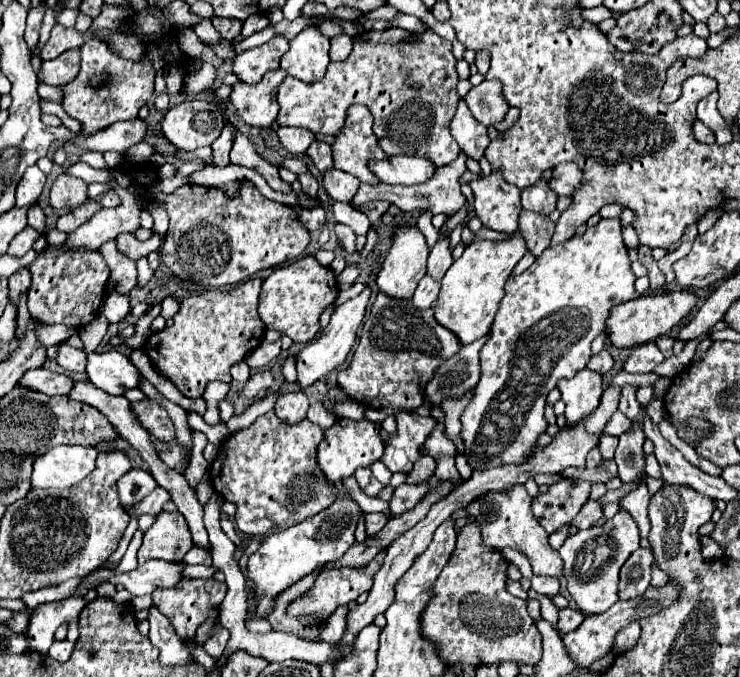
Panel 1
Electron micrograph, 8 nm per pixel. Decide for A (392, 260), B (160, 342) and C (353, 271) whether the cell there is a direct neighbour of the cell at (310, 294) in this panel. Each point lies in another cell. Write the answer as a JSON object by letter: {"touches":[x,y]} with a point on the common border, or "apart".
{"A":"apart","B":{"touches":[257,307]},"C":{"touches":[337,282]}}

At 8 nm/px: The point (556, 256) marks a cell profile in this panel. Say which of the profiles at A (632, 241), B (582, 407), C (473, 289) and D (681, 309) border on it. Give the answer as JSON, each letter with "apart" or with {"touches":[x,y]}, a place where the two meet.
{"A":{"touches":[623,239]},"B":{"touches":[571,376]},"C":{"touches":[499,303]},"D":{"touches":[613,308]}}

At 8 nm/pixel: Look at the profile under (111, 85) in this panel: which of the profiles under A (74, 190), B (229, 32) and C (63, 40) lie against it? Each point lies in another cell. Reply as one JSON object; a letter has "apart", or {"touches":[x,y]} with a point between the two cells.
{"A":"apart","B":"apart","C":{"touches":[87,40]}}

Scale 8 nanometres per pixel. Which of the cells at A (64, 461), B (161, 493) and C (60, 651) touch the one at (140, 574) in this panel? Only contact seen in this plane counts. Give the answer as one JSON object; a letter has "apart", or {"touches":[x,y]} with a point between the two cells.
{"A":"apart","B":"apart","C":"apart"}

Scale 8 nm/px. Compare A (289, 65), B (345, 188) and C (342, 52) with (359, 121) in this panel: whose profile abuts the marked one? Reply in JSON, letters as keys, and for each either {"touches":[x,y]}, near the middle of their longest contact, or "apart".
{"A":"apart","B":{"touches":[348,172]},"C":"apart"}

